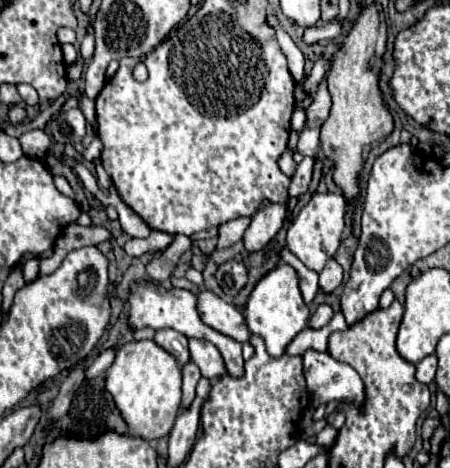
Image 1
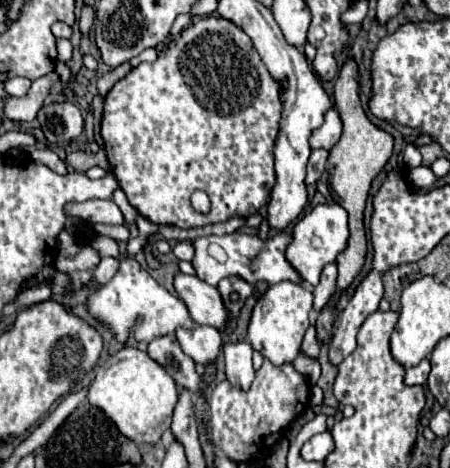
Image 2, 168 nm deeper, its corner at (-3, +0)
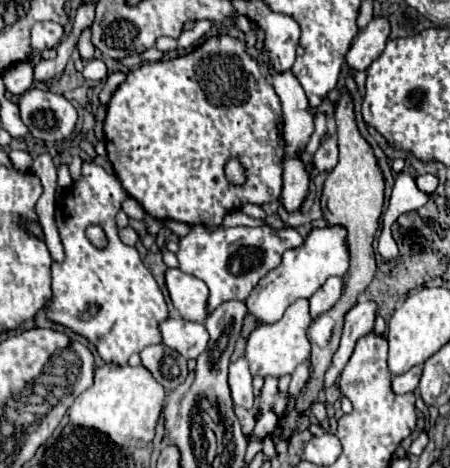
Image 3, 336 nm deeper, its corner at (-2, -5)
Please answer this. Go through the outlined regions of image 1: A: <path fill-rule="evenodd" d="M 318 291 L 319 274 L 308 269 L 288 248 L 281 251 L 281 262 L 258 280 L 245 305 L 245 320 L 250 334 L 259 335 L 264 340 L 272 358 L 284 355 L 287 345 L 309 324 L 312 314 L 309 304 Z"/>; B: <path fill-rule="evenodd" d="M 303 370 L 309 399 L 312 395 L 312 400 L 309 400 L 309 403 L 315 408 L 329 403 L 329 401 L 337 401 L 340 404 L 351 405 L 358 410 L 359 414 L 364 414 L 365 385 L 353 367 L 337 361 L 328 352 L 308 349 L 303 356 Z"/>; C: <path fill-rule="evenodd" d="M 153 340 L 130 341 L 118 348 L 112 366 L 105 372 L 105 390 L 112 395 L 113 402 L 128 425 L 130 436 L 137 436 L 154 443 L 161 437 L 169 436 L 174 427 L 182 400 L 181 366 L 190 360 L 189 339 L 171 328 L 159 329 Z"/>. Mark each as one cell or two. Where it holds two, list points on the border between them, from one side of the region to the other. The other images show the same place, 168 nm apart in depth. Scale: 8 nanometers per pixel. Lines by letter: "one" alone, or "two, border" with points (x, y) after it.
A: two, border (281, 262), (286, 262), (295, 270), (301, 297), (308, 304)
B: one
C: two, border (153, 339), (167, 351), (180, 366)

